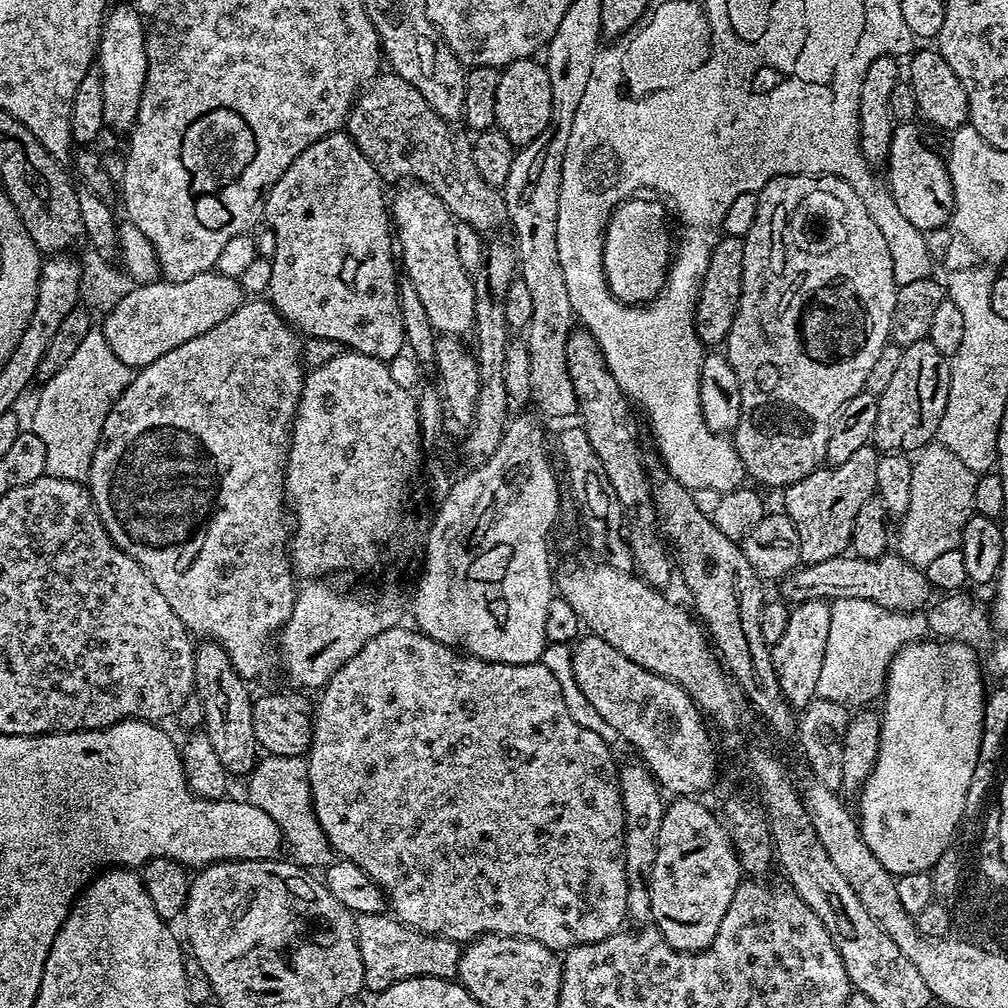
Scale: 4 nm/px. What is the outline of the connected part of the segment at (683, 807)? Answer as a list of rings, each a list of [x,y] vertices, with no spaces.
[[[676,798],[664,809],[658,854],[648,879],[651,919],[677,952],[702,952],[714,942],[726,910],[742,883],[732,833],[700,798]]]

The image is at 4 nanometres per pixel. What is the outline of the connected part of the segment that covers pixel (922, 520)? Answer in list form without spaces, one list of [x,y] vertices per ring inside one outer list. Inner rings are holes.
[[[934,442],[921,449],[913,461],[910,506],[900,522],[897,555],[923,570],[939,555],[959,548],[962,530],[975,511],[974,487],[977,482],[977,473],[964,466],[962,460],[943,444]]]

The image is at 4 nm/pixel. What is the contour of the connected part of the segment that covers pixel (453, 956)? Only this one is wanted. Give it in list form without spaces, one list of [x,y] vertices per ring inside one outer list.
[[[388,914],[356,916],[358,950],[362,954],[364,987],[372,994],[384,992],[390,986],[411,976],[433,976],[443,980],[456,980],[461,945],[445,936],[431,936]]]

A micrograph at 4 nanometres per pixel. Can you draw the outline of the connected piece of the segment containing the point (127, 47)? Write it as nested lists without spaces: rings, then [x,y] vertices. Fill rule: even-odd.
[[[131,3],[120,4],[109,11],[100,31],[98,69],[101,76],[102,107],[105,125],[116,132],[127,133],[138,118],[142,102],[142,90],[148,73],[148,59],[144,38],[146,25],[144,17]]]

